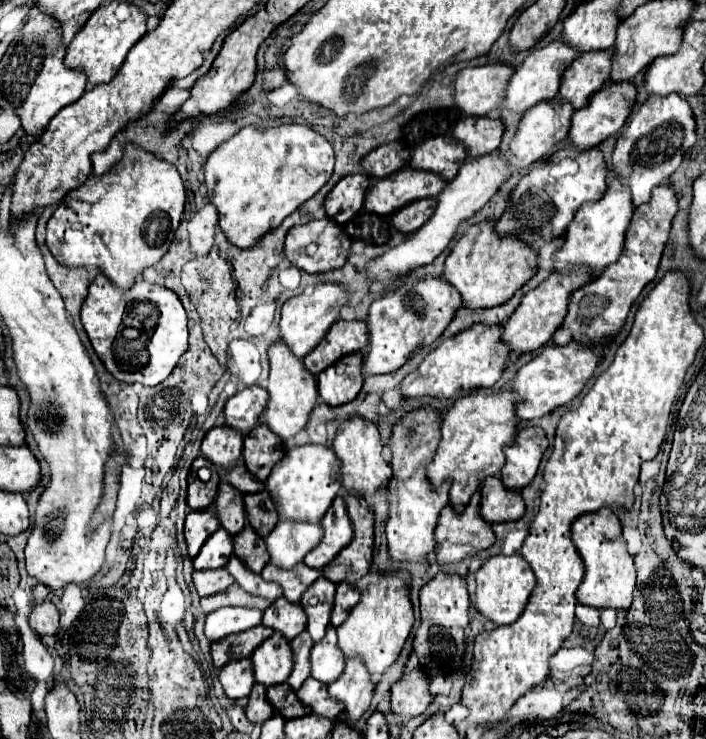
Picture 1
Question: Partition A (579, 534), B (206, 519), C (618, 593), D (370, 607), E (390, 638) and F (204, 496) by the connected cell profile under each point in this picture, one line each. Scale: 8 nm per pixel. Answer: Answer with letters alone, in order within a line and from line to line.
A C
B
D E
F

